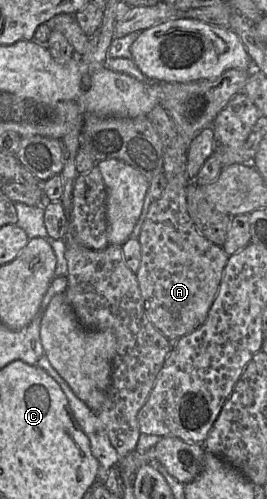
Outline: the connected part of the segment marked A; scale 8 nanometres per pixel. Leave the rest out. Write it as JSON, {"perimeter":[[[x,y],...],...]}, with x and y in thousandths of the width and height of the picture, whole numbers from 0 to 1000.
{"perimeter":[[[704,345],[697,353],[652,351],[644,359],[625,359],[599,397],[569,403],[517,475],[528,489],[528,527],[509,553],[539,617],[569,649],[637,683],[659,683],[764,647],[858,519],[839,499],[760,473],[719,443],[700,417],[700,375],[712,365]]]}

